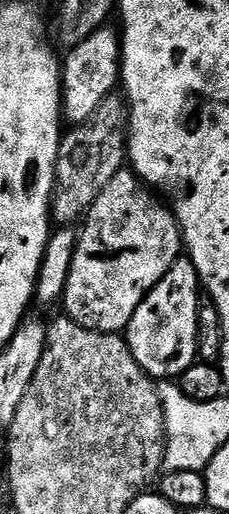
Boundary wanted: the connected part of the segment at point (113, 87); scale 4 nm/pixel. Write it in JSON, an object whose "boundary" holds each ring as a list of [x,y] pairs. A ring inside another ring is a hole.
{"boundary":[[[114,25],[97,28],[93,36],[81,40],[71,50],[66,51],[61,62],[63,72],[63,117],[71,126],[81,126],[89,120],[93,112],[111,94],[116,93],[121,82],[123,65],[123,43],[121,34]],[[67,57],[67,58],[66,58]]]}

